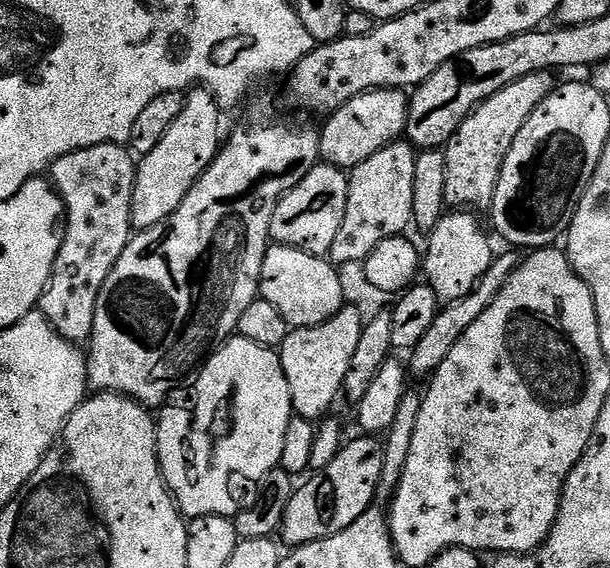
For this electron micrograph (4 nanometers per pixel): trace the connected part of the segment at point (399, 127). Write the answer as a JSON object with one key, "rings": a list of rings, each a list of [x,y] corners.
{"rings":[[[376,88],[373,92],[364,92],[351,98],[339,110],[335,110],[326,120],[325,125],[320,125],[321,134],[321,160],[326,164],[334,164],[342,170],[352,170],[359,167],[371,154],[379,154],[388,144],[396,144],[405,136],[405,123],[409,117],[410,97],[404,91],[395,88]]]}

